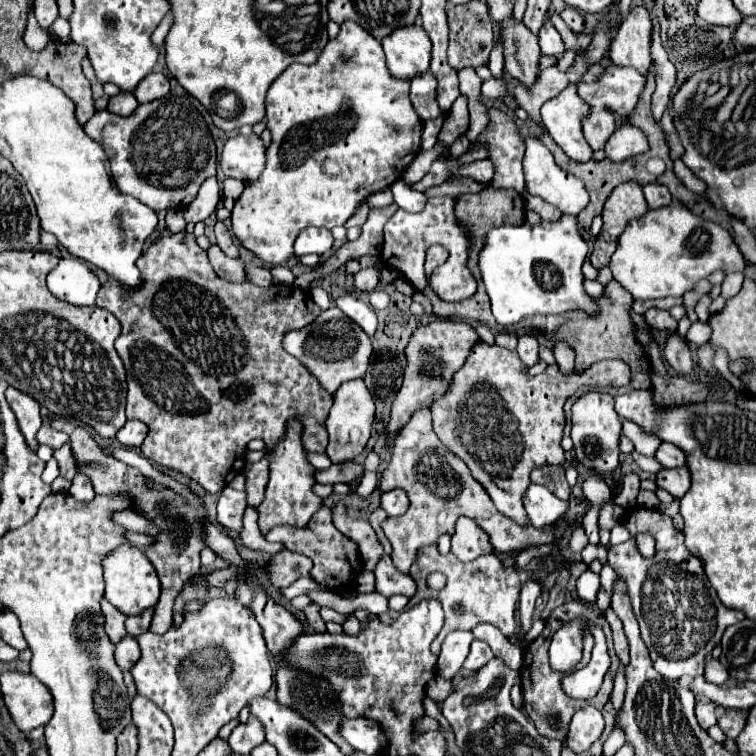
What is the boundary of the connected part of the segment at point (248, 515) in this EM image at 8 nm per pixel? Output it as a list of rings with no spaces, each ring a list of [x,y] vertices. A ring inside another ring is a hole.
[[[247,508],[245,510],[245,518],[243,518],[243,530],[241,530],[241,540],[247,548],[259,548],[259,550],[265,550],[269,554],[275,554],[281,550],[279,544],[269,544],[259,528],[257,528],[257,508]]]

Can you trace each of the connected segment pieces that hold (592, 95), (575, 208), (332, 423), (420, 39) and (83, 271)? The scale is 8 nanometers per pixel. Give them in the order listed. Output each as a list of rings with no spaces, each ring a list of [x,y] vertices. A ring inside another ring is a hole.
[[[615,64],[607,66],[605,72],[599,74],[597,80],[591,82],[591,84],[577,82],[577,94],[579,94],[579,98],[591,108],[591,112],[581,122],[583,122],[585,140],[587,140],[587,144],[593,150],[603,150],[605,142],[613,134],[613,114],[615,112],[621,110],[623,118],[627,118],[633,112],[643,86],[645,86],[645,76],[643,74],[639,74],[633,68],[623,68],[623,66],[615,66]]]
[[[529,136],[525,140],[525,146],[527,146],[527,150],[525,150],[525,158],[523,158],[523,170],[525,170],[525,188],[527,188],[527,192],[547,200],[549,204],[555,204],[563,214],[577,216],[589,202],[589,194],[587,194],[583,182],[579,178],[575,178],[573,174],[561,170],[555,164],[549,148],[539,138]]]
[[[349,380],[335,392],[335,402],[331,406],[329,418],[325,422],[329,432],[329,444],[327,444],[327,456],[331,462],[345,462],[359,456],[371,436],[371,424],[375,418],[375,404],[373,398],[363,384],[363,380]]]
[[[419,24],[395,30],[381,40],[387,68],[393,78],[411,80],[429,68],[431,60],[431,40]]]
[[[61,258],[47,276],[47,288],[59,300],[75,306],[93,306],[99,286],[97,274],[77,258]]]

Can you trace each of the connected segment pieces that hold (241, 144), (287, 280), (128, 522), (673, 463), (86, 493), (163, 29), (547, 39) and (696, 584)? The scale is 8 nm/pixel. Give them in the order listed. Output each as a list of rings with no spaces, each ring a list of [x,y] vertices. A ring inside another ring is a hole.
[[[257,134],[229,138],[221,154],[221,170],[225,176],[245,182],[257,180],[265,168],[265,146]]]
[[[273,266],[271,276],[273,276],[273,282],[277,284],[293,284],[295,280],[295,274],[287,266]]]
[[[121,510],[121,514],[113,514],[113,522],[117,522],[119,526],[125,526],[131,532],[141,532],[141,534],[155,534],[157,532],[149,520],[133,514],[131,510]]]
[[[663,442],[655,452],[655,458],[661,462],[663,468],[679,468],[685,466],[685,452],[669,442]]]
[[[77,474],[71,482],[71,488],[69,488],[69,494],[73,498],[77,498],[79,502],[85,502],[85,500],[93,500],[93,486],[89,482],[89,478],[85,474]]]
[[[169,10],[151,35],[151,40],[155,47],[160,48],[163,45],[165,36],[167,35],[167,32],[169,32],[169,28],[171,28],[173,22],[173,14],[171,10]]]
[[[549,20],[539,30],[539,46],[541,46],[543,54],[551,54],[551,56],[557,56],[557,58],[561,58],[563,52],[565,52],[561,36],[555,30],[553,22],[549,22]]]
[[[635,506],[627,510],[623,524],[631,532],[631,538],[609,548],[609,566],[627,584],[627,596],[655,670],[671,680],[679,680],[681,676],[701,676],[705,658],[715,644],[721,642],[725,628],[737,624],[745,616],[719,602],[717,594],[705,582],[701,560],[685,548],[683,534],[673,528],[667,514],[657,508]],[[639,532],[655,536],[657,552],[653,560],[645,560],[635,550],[633,536]]]

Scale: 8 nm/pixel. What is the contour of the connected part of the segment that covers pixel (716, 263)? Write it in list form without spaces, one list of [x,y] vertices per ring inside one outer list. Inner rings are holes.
[[[673,202],[671,206],[663,206],[659,210],[649,210],[639,220],[633,220],[619,236],[617,250],[611,256],[609,264],[613,278],[621,282],[621,286],[629,290],[635,300],[683,296],[701,278],[707,278],[715,270],[731,274],[743,272],[745,266],[747,262],[739,252],[739,246],[725,228],[691,214],[679,202]],[[701,234],[707,236],[707,244],[703,252],[695,256],[693,246],[697,244]]]

